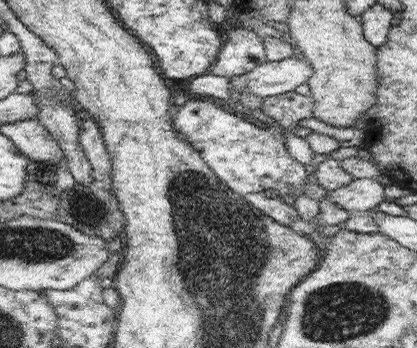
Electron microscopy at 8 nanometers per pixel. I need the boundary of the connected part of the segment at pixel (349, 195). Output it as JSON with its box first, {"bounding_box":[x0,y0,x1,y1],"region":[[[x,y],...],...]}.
{"bounding_box":[327,179,386,212],"region":[[[356,179],[336,190],[329,190],[327,199],[348,212],[368,211],[386,199],[384,179]]]}

